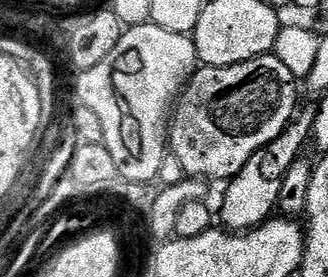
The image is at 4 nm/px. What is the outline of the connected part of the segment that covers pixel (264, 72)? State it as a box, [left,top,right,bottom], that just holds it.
[169,54,298,182]

